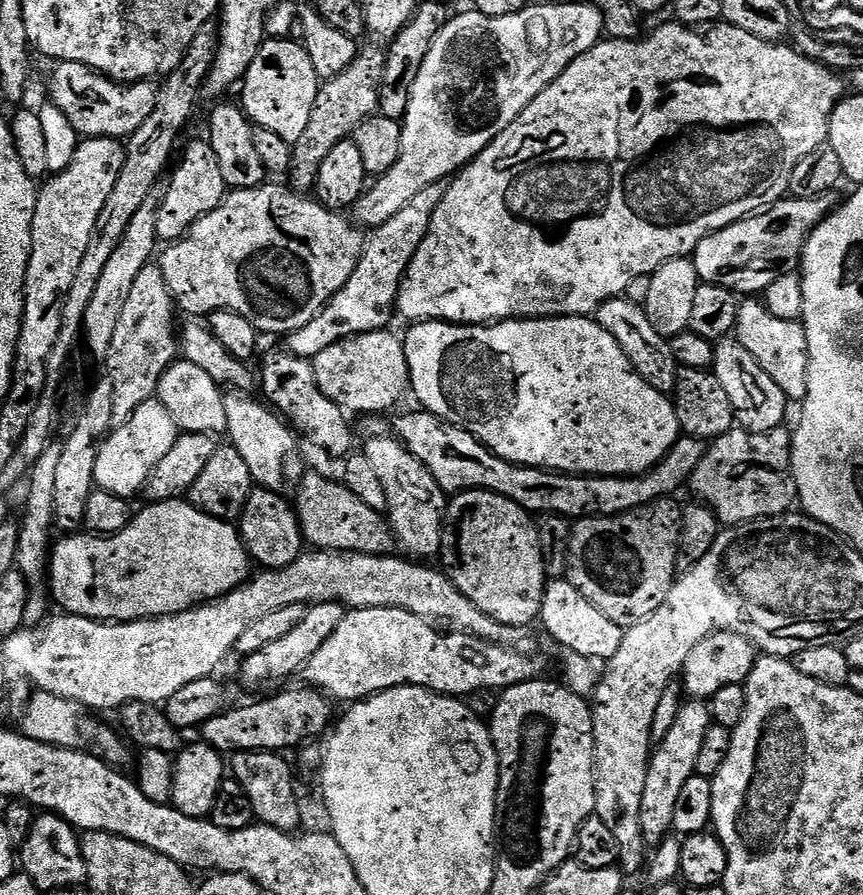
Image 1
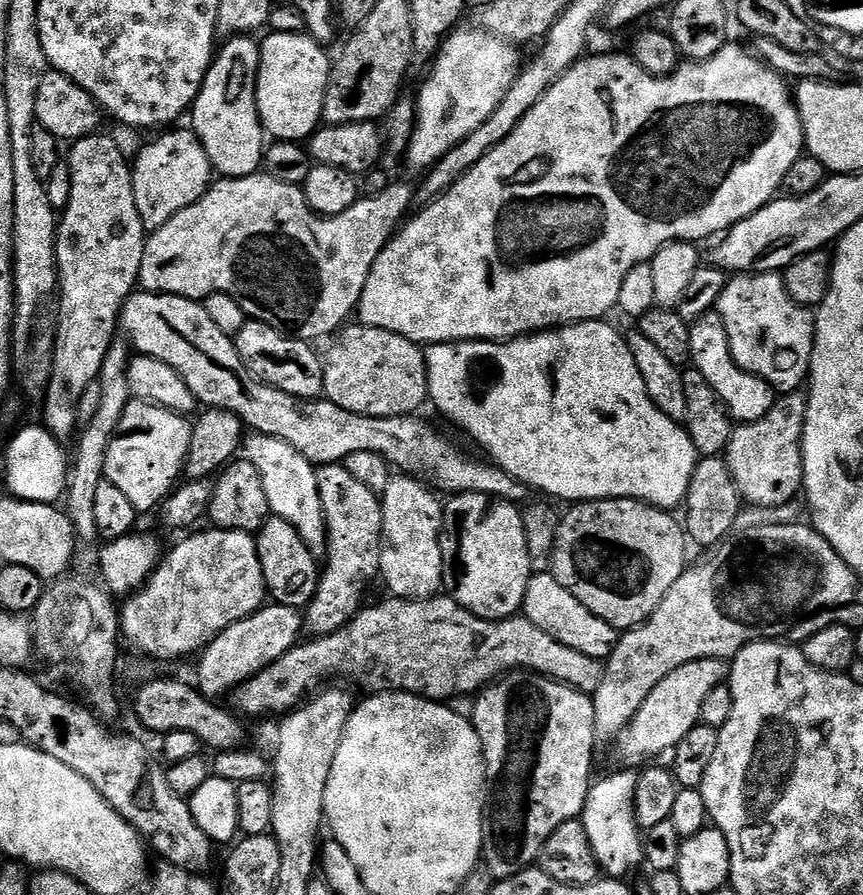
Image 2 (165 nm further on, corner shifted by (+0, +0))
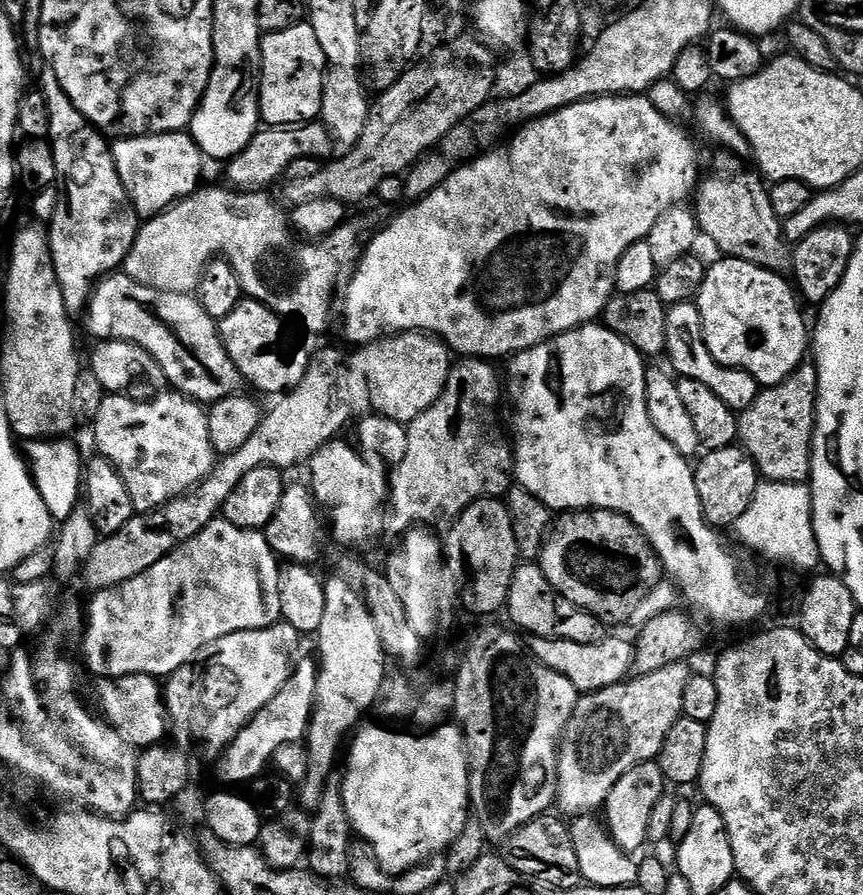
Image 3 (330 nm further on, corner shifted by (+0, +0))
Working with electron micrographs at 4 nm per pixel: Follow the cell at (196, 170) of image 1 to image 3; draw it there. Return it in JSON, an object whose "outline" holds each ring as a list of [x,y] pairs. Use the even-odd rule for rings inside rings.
{"outline":[[[187,131],[168,132],[162,136],[129,136],[115,143],[111,150],[118,166],[118,178],[122,178],[122,186],[126,186],[137,216],[161,216],[201,187],[200,175],[204,172],[206,157]]]}

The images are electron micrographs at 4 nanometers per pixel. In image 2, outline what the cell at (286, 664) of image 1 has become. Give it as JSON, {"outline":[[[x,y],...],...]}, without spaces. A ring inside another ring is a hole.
{"outline":[[[343,463],[319,465],[316,477],[318,494],[322,498],[324,525],[328,531],[328,547],[320,585],[303,613],[307,631],[312,631],[313,637],[329,636],[342,630],[360,613],[368,583],[380,576],[382,558],[382,506],[377,492],[357,482]]]}

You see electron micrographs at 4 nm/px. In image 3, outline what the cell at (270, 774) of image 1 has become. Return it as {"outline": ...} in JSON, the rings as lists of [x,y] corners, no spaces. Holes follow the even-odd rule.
{"outline":[[[130,674],[115,678],[100,678],[96,684],[96,704],[99,715],[107,720],[114,731],[122,734],[137,750],[151,748],[169,735],[168,708],[164,704],[164,690],[155,676]]]}

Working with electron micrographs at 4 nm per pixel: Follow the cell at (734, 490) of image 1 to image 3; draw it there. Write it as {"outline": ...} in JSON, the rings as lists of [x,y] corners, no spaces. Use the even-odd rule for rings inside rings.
{"outline":[[[805,362],[778,386],[764,388],[755,402],[739,413],[739,443],[752,456],[764,480],[803,484],[812,475],[812,441],[816,439],[816,399],[820,393],[815,363]]]}

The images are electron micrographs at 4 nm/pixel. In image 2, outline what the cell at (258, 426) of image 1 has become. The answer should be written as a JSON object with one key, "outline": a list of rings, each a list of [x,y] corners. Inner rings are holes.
{"outline":[[[259,434],[245,435],[242,441],[243,459],[249,460],[262,478],[262,487],[266,489],[266,502],[272,516],[282,518],[294,526],[298,538],[317,558],[325,555],[328,547],[328,531],[324,525],[322,498],[318,494],[316,468],[294,446],[282,442],[273,436]]]}

